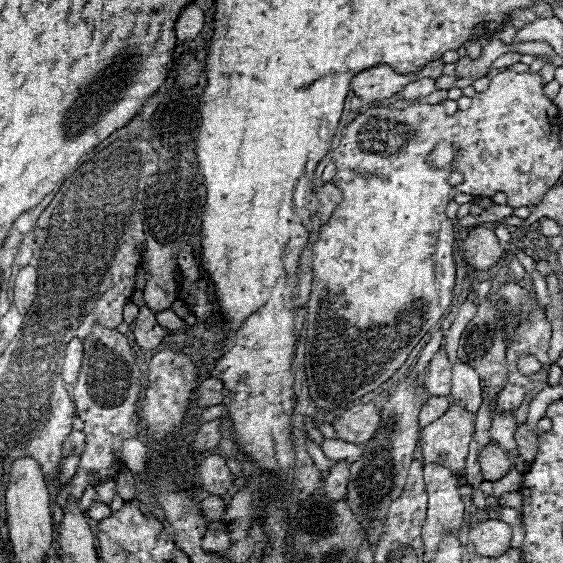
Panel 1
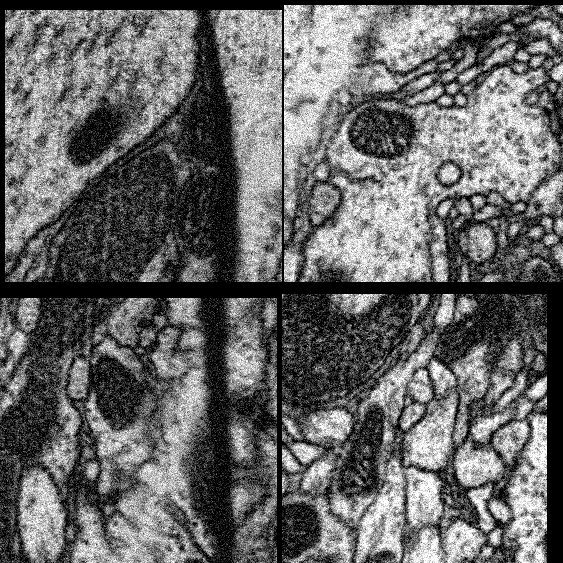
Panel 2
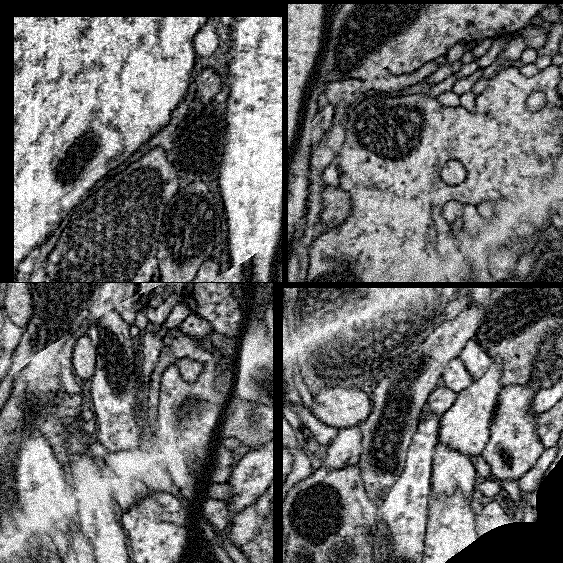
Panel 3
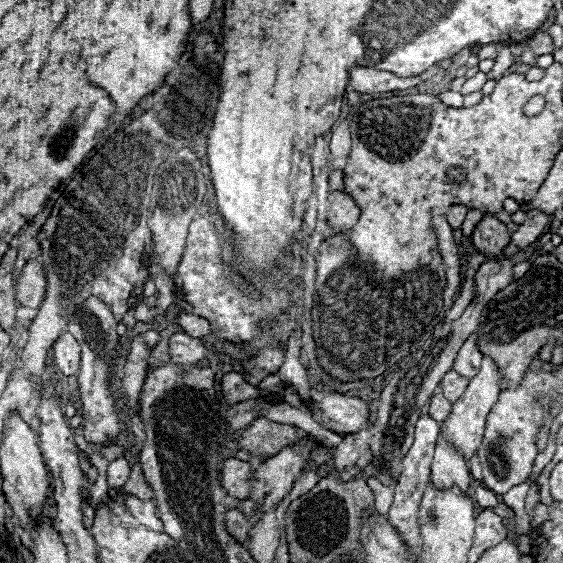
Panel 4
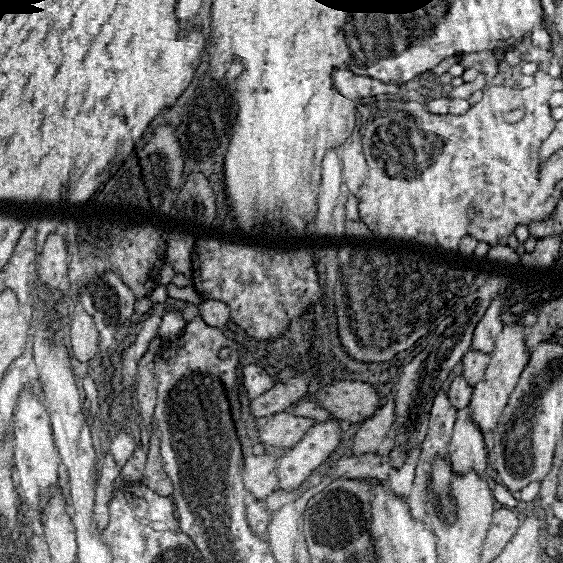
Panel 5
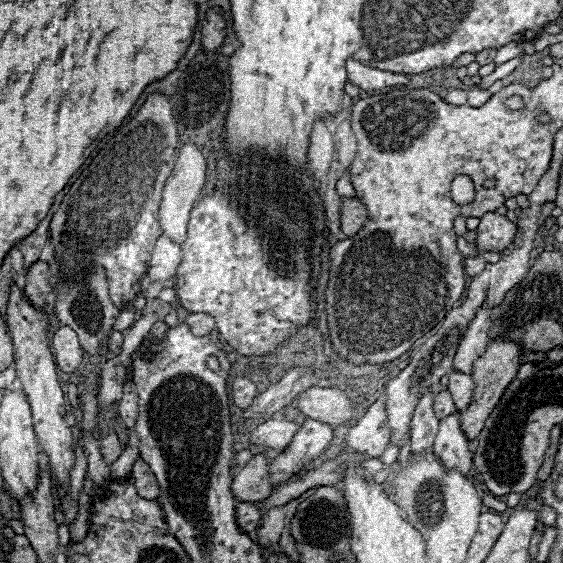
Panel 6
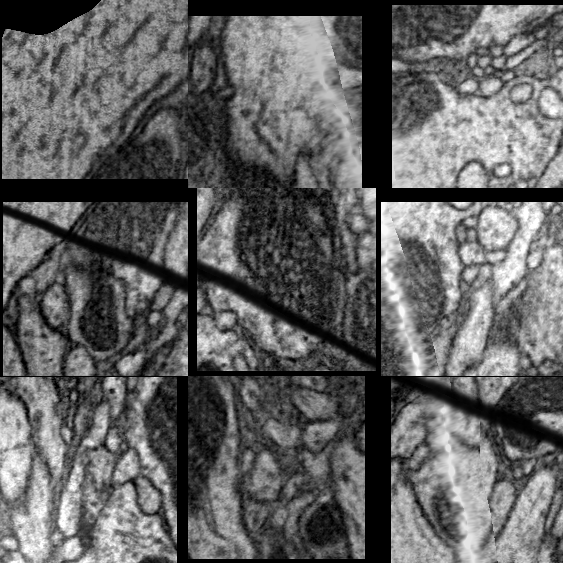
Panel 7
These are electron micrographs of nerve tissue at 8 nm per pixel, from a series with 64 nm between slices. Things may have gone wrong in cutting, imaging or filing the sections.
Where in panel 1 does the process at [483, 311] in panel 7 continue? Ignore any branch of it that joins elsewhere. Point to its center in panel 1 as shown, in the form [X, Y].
[466, 383]

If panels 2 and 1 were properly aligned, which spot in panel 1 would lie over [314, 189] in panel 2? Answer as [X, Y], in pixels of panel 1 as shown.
[324, 191]

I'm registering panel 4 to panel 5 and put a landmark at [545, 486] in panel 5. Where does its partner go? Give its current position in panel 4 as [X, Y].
[529, 492]

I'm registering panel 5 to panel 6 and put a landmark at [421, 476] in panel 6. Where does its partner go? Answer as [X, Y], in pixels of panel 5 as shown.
[437, 469]

